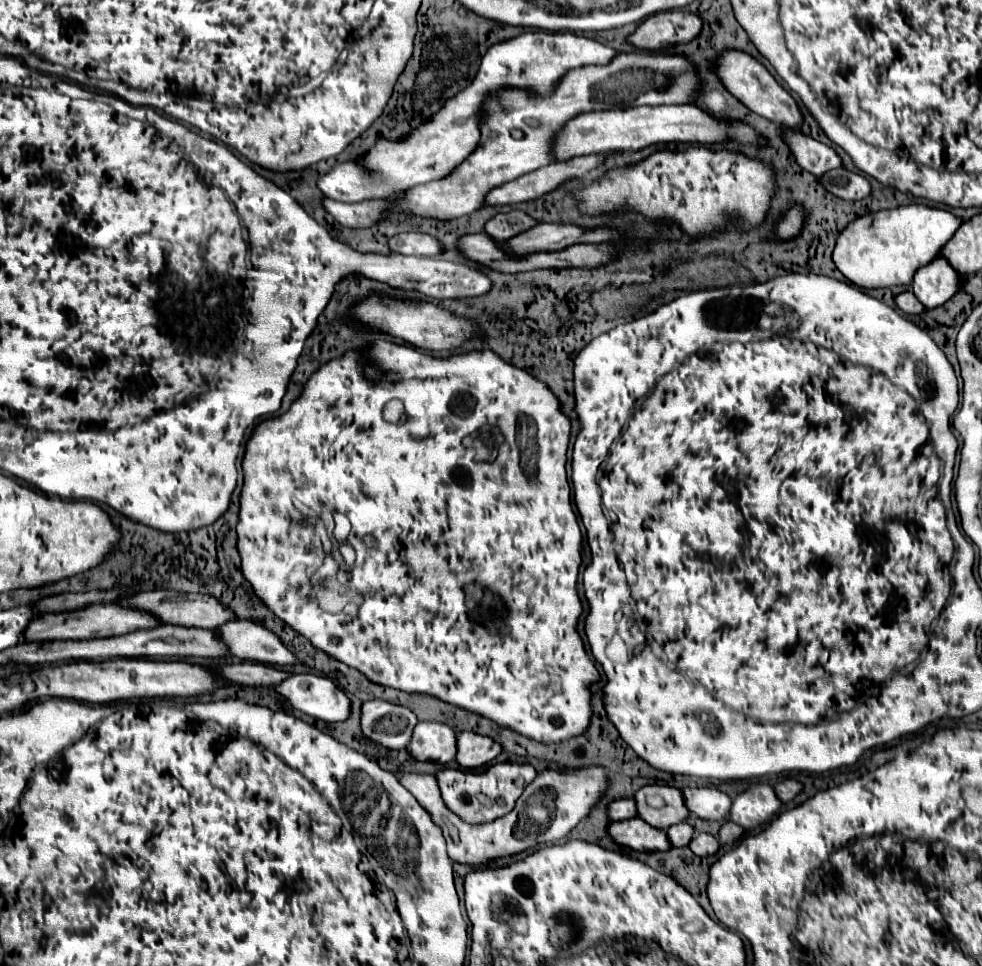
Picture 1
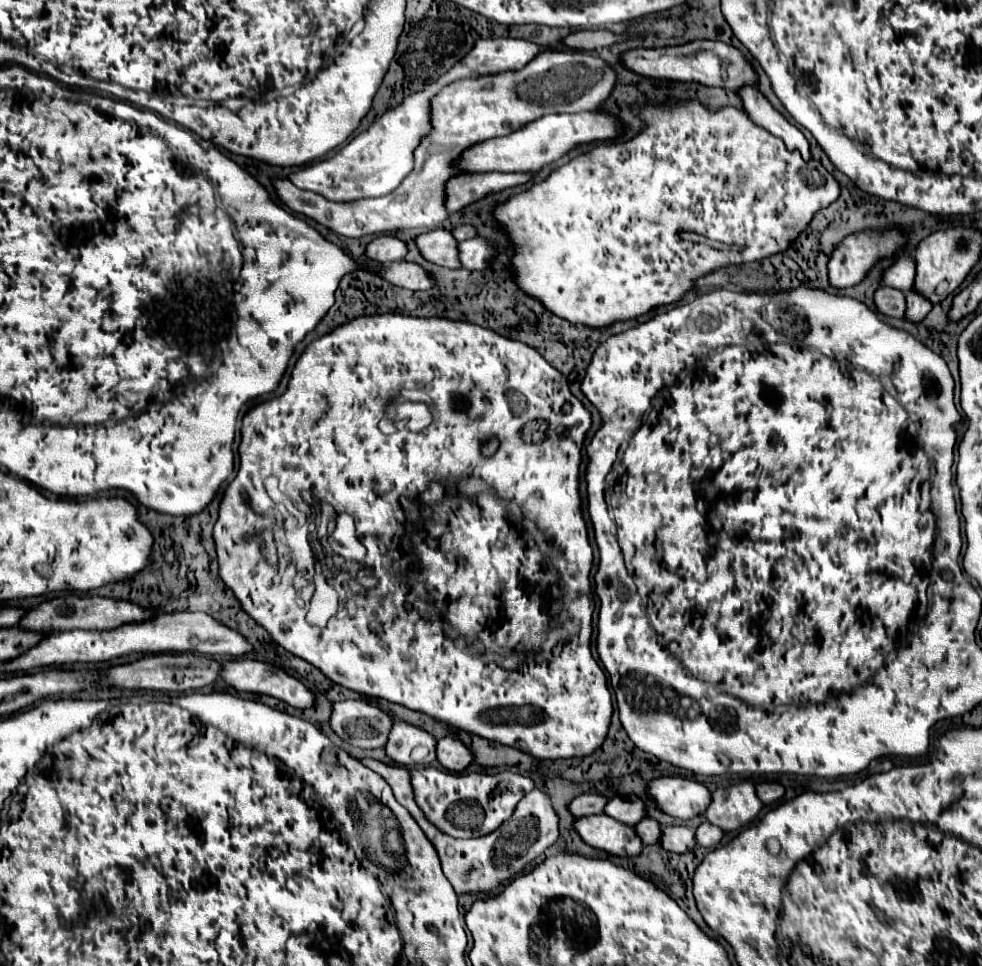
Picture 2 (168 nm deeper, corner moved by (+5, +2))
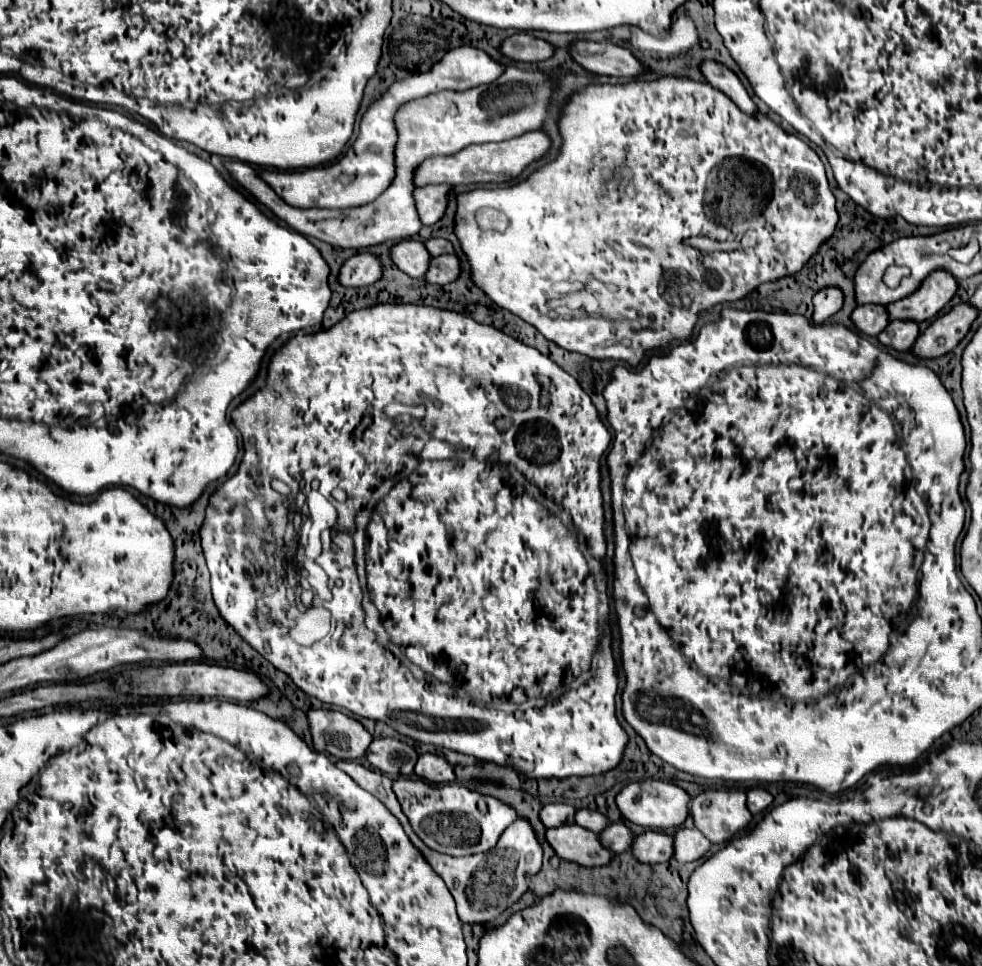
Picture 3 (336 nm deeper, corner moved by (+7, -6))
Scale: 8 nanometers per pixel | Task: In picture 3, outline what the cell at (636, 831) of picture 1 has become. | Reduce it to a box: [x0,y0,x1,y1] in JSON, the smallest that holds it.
[547,823,613,865]

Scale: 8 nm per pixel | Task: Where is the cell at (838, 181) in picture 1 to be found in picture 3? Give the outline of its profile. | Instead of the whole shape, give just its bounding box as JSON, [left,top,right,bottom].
[455,77,837,365]

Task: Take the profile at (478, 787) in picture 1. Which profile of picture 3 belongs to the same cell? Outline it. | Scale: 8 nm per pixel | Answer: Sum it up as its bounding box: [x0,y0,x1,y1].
[393,779,517,857]

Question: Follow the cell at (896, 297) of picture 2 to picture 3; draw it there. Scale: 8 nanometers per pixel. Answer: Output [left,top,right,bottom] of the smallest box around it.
[851,303,889,335]

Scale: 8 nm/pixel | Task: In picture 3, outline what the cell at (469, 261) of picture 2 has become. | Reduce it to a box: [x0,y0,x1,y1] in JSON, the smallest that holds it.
[425,255,459,285]

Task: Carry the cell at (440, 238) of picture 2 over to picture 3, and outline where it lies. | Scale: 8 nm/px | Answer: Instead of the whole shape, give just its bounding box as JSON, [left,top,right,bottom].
[391,241,431,279]

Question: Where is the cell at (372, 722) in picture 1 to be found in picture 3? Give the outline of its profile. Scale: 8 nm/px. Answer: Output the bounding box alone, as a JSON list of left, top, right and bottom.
[307,709,373,759]

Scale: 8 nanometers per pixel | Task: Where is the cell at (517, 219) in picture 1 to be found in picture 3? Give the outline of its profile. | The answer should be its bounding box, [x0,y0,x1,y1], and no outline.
[425,239,455,257]

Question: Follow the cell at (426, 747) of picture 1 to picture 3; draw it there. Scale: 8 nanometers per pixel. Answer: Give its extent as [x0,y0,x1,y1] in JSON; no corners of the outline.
[367,739,419,777]

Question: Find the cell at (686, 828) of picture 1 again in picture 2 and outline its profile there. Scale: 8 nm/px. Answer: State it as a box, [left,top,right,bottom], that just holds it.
[633,817,661,845]

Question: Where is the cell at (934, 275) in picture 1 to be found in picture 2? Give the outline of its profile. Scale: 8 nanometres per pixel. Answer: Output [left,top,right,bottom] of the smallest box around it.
[905,289,931,323]

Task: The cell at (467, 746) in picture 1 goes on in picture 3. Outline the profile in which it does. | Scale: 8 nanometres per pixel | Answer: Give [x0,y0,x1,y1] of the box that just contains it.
[415,753,455,783]

